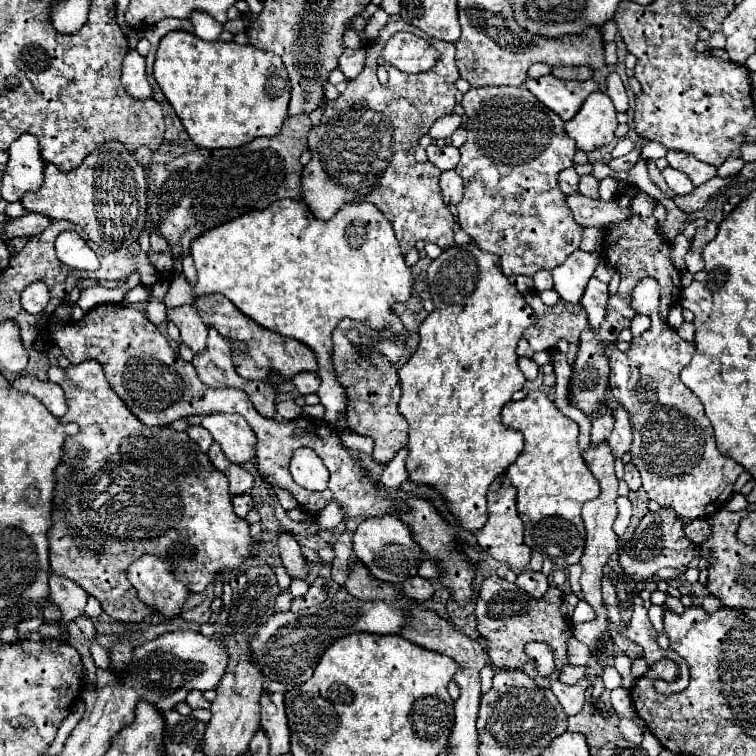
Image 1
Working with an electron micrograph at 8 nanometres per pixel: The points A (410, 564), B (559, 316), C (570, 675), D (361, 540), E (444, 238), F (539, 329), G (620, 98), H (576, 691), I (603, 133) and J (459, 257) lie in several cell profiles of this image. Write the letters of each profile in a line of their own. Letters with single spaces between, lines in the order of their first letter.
A D
B F
C
E
G
H
I
J

